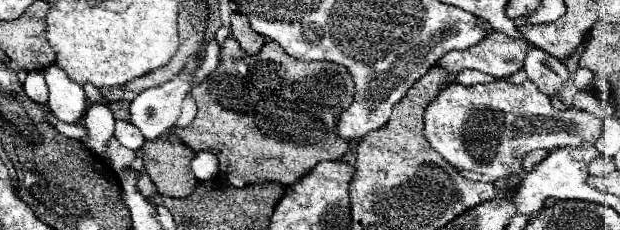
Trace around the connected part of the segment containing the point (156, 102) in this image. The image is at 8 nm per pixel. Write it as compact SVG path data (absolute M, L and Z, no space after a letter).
M190 57L190 59L186 61L184 69L182 69L174 79L170 79L168 83L158 85L158 87L144 89L144 91L130 103L130 123L134 123L134 125L142 131L142 135L144 135L146 139L152 141L152 139L156 139L156 137L168 133L168 131L174 127L176 119L180 117L182 101L184 101L186 93L190 91L192 83L194 83L194 73L196 73L198 67L200 67L200 59L198 59L198 57Z

